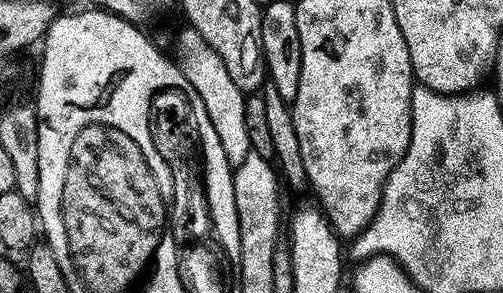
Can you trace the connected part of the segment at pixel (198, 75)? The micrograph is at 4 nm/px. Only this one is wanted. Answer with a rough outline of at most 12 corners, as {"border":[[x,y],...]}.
{"border":[[183,27],[173,57],[201,95],[227,160],[251,152],[245,94],[221,55]]}

